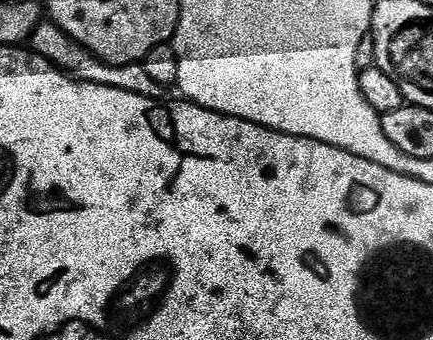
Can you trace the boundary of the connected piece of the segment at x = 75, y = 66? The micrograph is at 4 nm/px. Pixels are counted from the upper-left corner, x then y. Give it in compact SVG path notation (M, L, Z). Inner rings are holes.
M42 23L36 29L31 38L31 49L43 59L47 59L62 73L73 78L74 81L95 83L103 87L119 87L119 91L131 91L135 95L150 97L152 101L160 101L166 96L164 94L167 93L166 86L155 83L155 79L147 75L144 64L112 65L101 61L91 50L85 49L71 35L64 33L59 26L52 23Z

